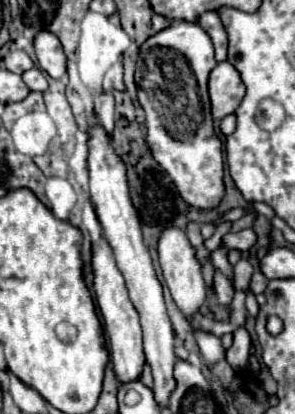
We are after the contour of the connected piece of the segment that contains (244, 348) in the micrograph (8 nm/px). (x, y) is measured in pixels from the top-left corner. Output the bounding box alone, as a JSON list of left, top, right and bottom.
[226,327,252,365]

